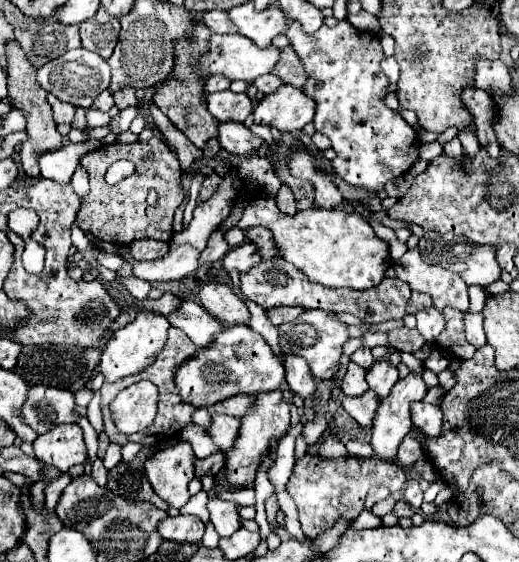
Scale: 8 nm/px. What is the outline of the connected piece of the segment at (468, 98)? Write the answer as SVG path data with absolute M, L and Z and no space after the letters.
M465 88L461 94L463 104L475 118L475 134L479 138L479 144L487 150L491 158L501 156L501 146L495 138L495 122L497 122L497 106L491 94L479 88Z

